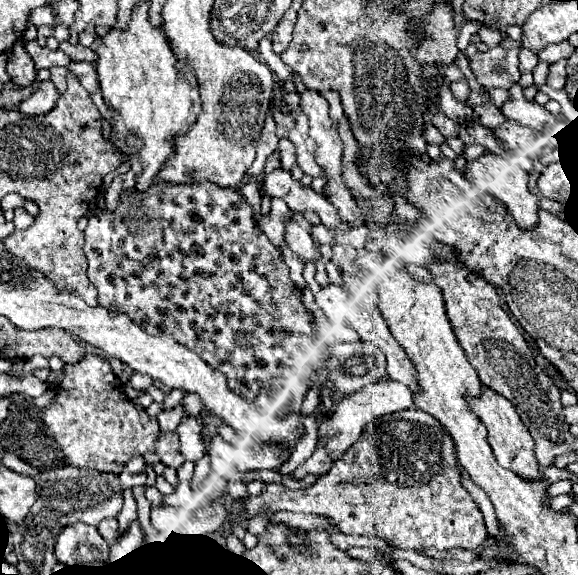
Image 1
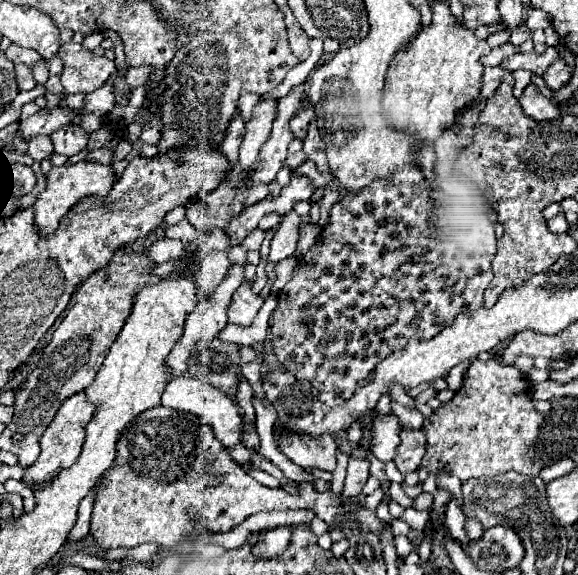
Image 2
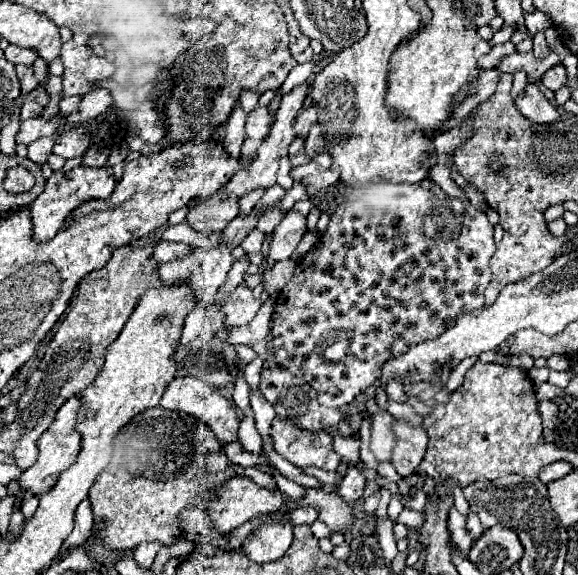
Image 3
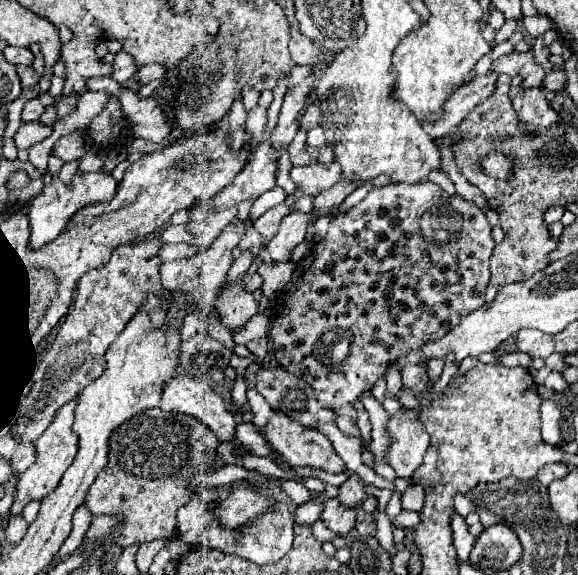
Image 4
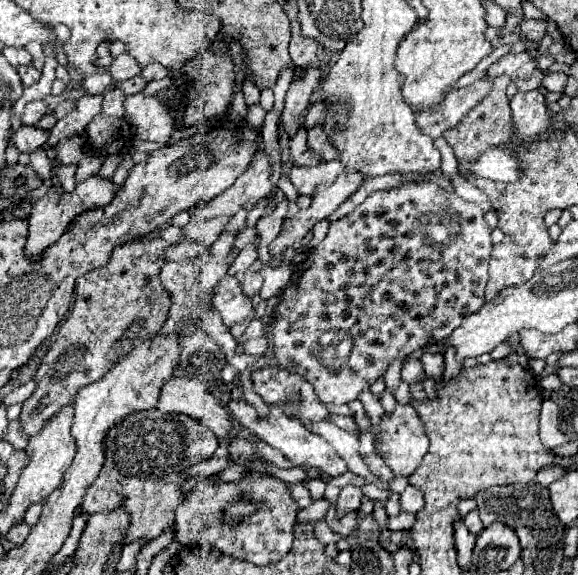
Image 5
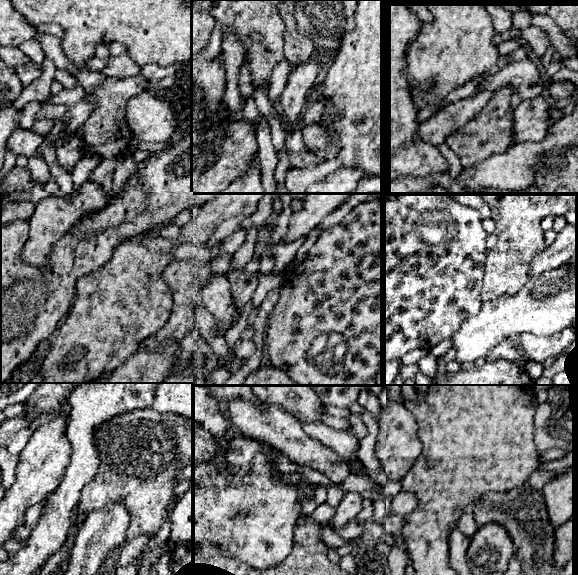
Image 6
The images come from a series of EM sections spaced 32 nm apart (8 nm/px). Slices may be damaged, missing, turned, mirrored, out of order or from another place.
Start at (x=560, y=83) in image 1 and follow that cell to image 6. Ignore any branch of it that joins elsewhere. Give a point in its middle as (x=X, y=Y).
(x=27, y=74)

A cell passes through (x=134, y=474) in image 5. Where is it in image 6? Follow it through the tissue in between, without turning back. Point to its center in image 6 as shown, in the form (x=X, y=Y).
(x=141, y=453)

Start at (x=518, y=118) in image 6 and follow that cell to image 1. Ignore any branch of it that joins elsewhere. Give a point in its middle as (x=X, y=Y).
(x=44, y=99)

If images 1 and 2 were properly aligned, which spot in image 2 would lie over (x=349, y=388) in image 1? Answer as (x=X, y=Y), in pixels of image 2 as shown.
(x=225, y=385)

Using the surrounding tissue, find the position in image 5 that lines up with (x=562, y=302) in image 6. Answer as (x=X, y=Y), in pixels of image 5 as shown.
(x=565, y=299)

